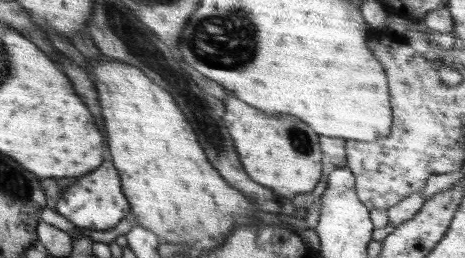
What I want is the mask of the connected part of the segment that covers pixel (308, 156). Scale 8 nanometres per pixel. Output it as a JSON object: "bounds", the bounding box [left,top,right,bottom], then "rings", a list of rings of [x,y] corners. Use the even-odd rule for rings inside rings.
{"bounds":[222,98,323,202],"rings":[[[238,98],[226,100],[226,114],[222,118],[243,169],[254,182],[270,188],[284,202],[291,201],[297,194],[313,192],[321,178],[323,152],[319,134],[312,128],[290,114],[268,116]]]}

